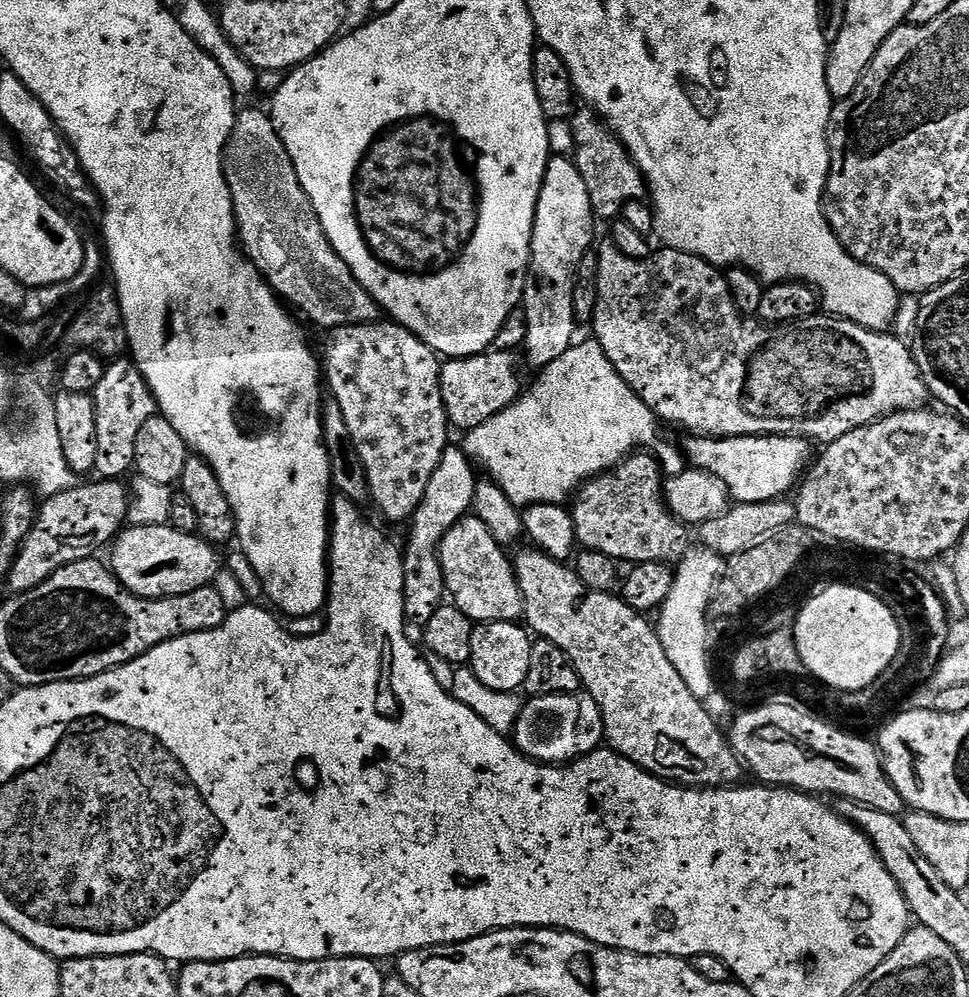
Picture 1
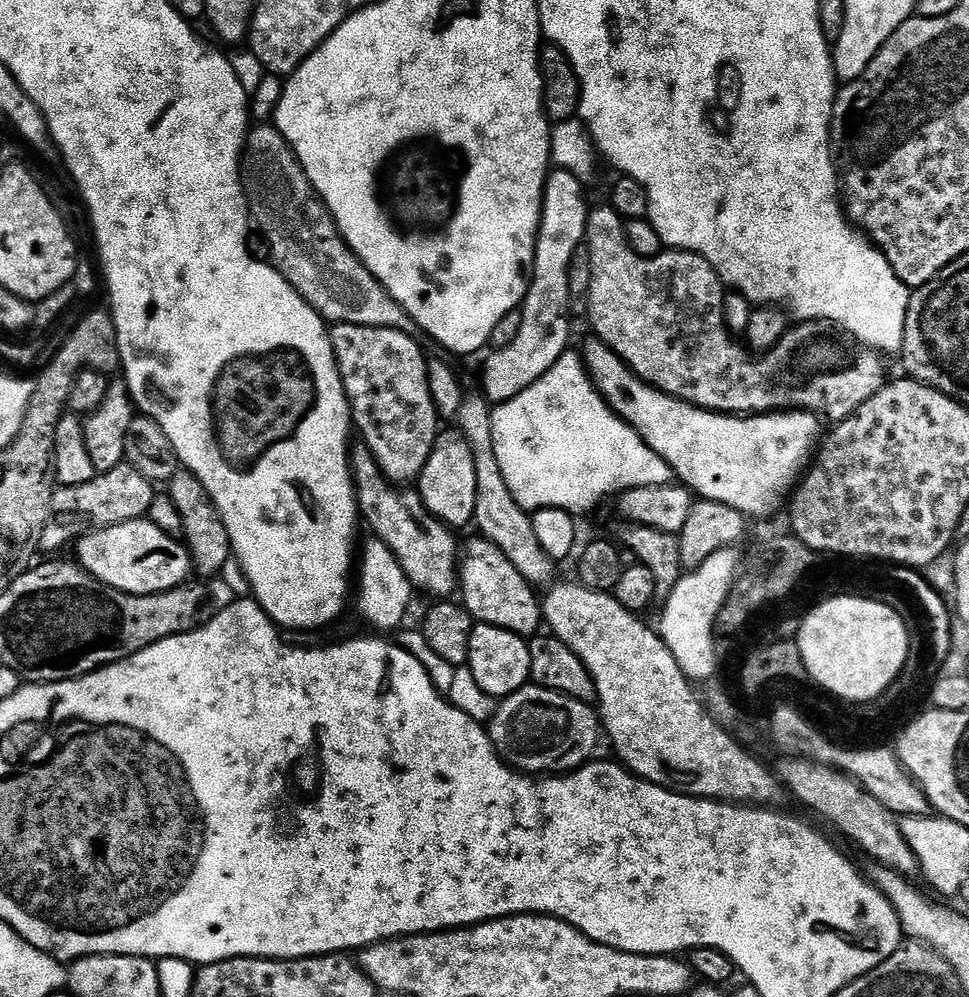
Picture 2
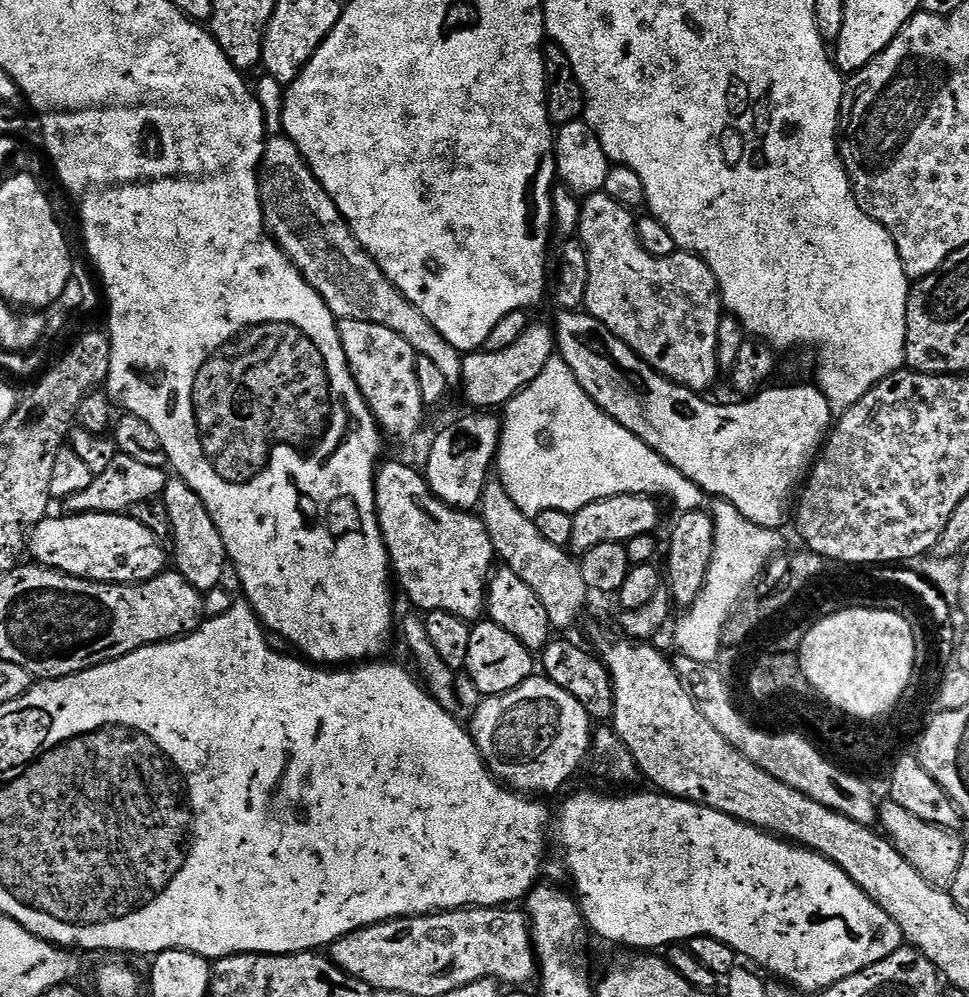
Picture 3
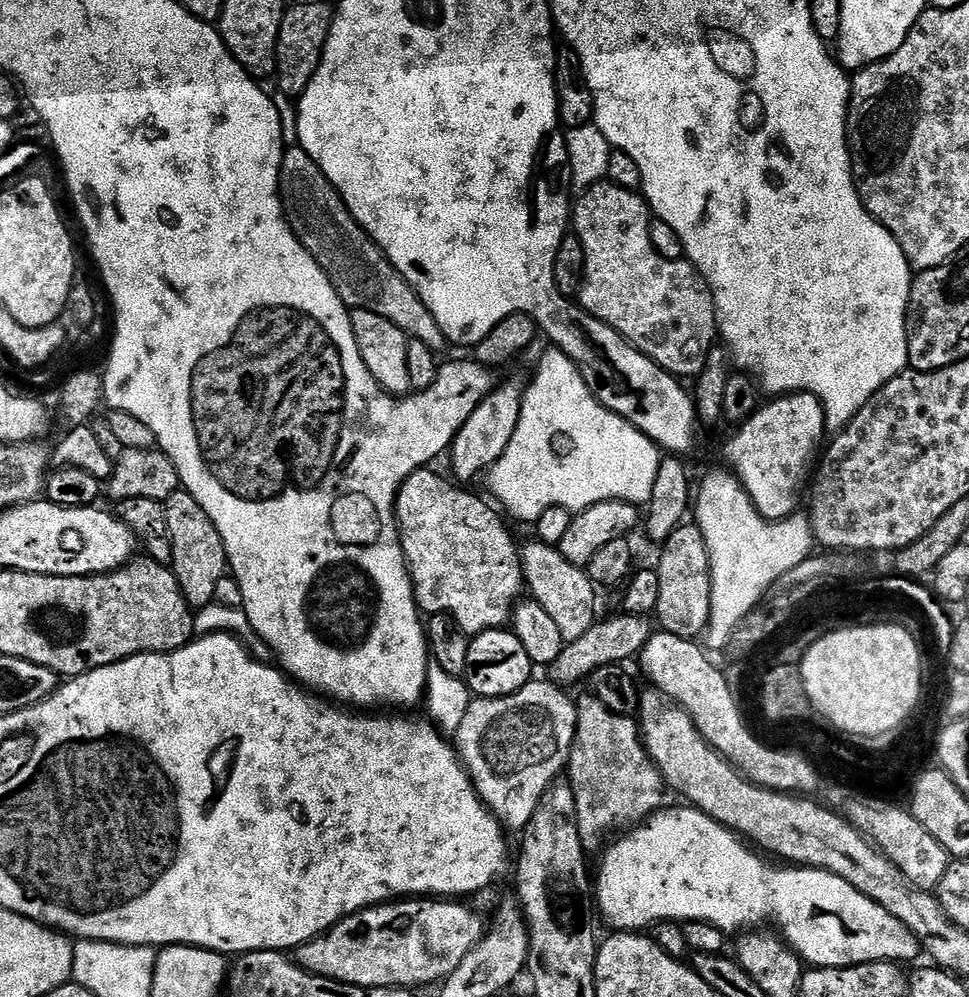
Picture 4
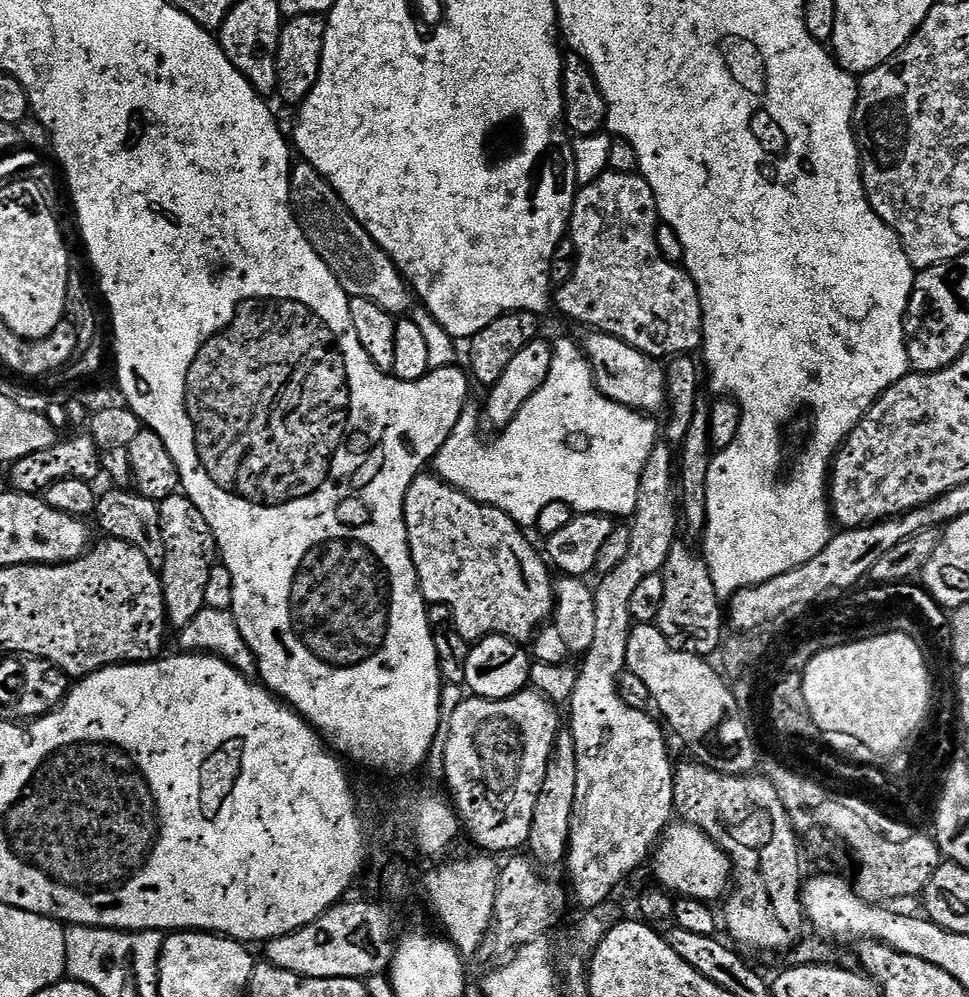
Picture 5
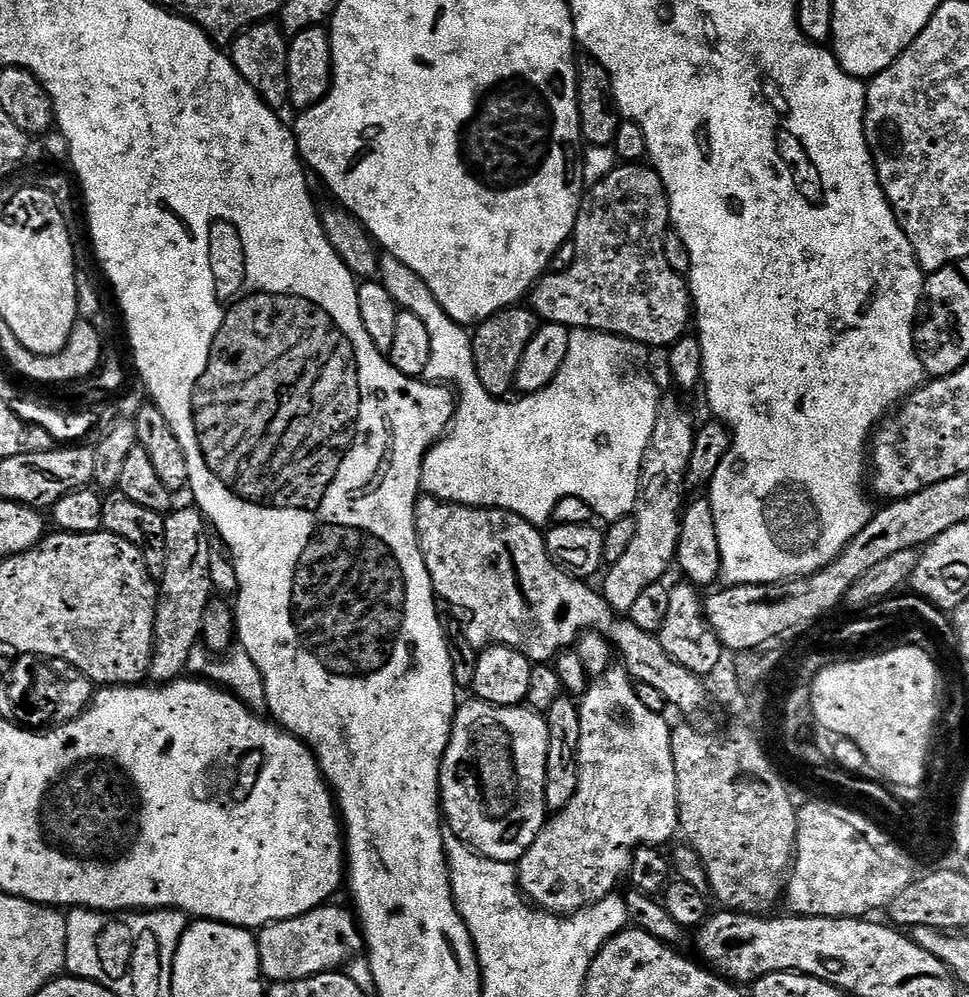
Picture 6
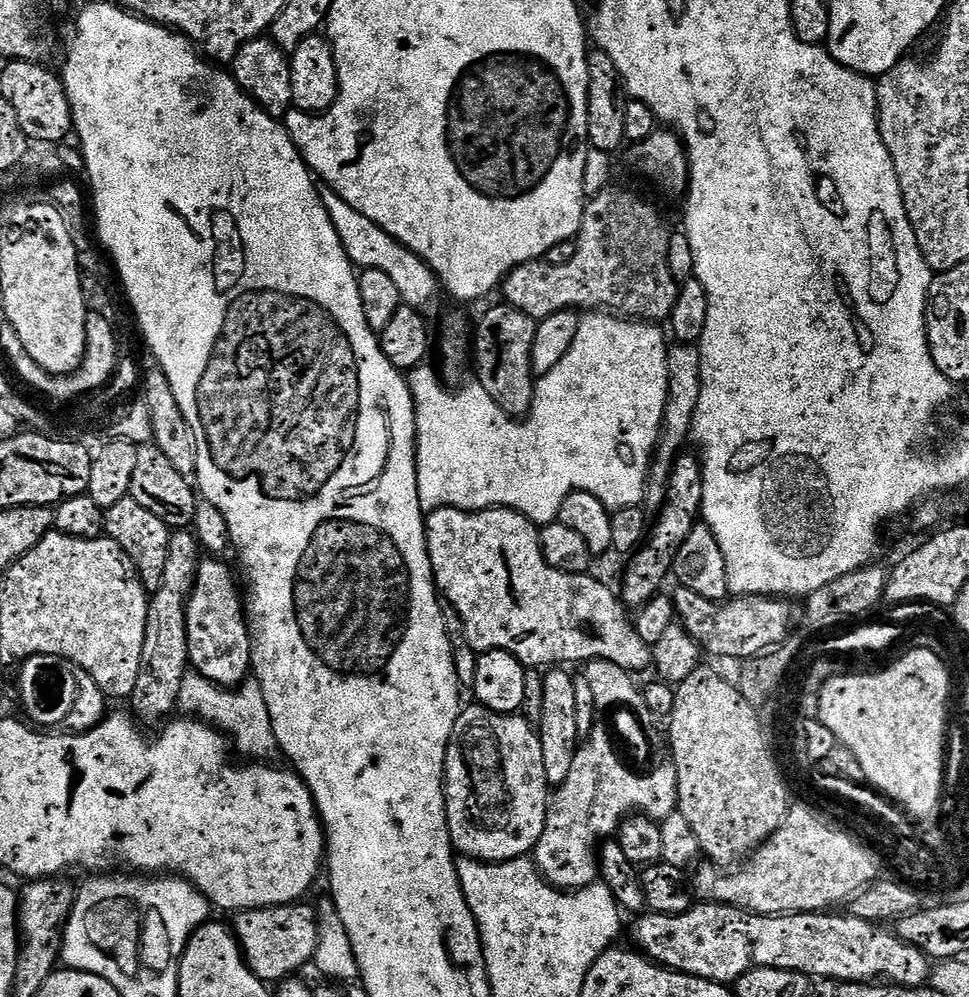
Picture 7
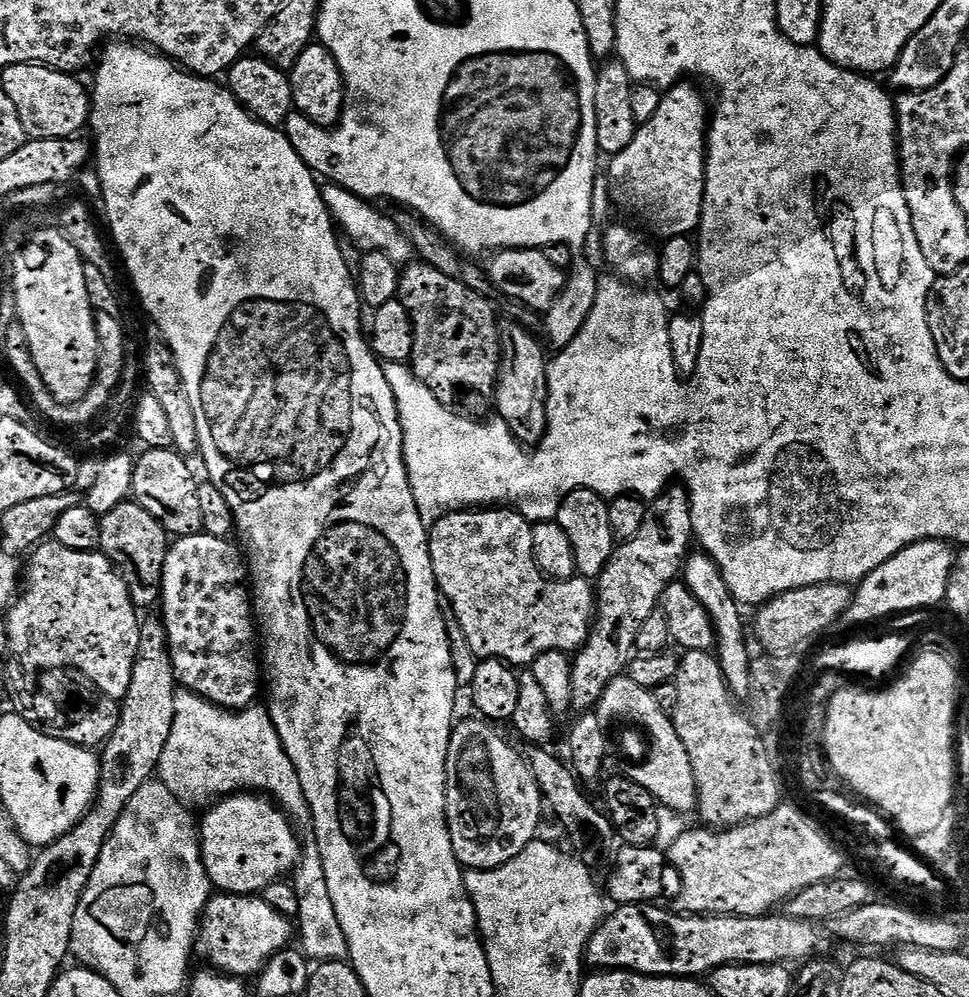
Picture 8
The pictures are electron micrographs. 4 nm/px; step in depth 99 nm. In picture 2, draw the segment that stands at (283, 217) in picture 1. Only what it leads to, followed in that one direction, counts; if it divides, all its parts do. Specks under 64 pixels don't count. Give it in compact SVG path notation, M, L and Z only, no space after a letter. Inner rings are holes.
M268 126L268 128L253 127L248 133L244 155L242 157L242 179L244 181L244 194L250 209L251 219L260 227L262 235L268 239L268 244L272 247L271 263L277 270L284 275L290 282L290 286L294 286L296 293L301 296L311 306L316 313L323 316L325 321L332 324L357 324L358 326L378 326L379 328L397 328L400 332L407 332L409 334L417 331L416 324L410 318L410 314L406 314L406 310L402 310L402 306L398 306L398 302L394 302L394 298L384 289L378 282L378 278L374 278L374 274L370 274L370 270L364 263L361 262L354 253L352 247L344 240L344 235L338 230L336 219L332 216L328 205L324 203L324 199L316 193L316 188L310 182L310 178L304 172L304 167L300 165L300 159L296 156L296 151L286 142L286 138L281 134L275 126Z

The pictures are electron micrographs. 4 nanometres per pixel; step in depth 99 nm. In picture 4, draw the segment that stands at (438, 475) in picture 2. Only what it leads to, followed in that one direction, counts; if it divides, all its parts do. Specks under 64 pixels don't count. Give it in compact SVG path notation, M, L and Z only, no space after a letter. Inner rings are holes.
M512 380L504 389L502 388L494 390L481 402L478 410L474 410L474 414L470 414L470 418L466 418L466 422L452 440L450 457L452 456L453 474L451 473L451 475L457 481L468 482L464 480L474 479L479 472L487 473L492 465L500 459L504 448L510 446L510 438L514 438L514 430L518 426L520 417L520 407L524 401L525 385Z

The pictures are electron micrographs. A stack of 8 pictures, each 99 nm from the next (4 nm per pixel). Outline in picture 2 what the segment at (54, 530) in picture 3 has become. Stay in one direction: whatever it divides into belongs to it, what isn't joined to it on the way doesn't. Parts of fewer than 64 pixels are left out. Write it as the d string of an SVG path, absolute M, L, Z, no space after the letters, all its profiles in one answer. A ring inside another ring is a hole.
M147 518L97 528L75 541L75 548L75 559L95 580L135 596L153 596L187 585L188 575L194 572L187 543L164 533Z

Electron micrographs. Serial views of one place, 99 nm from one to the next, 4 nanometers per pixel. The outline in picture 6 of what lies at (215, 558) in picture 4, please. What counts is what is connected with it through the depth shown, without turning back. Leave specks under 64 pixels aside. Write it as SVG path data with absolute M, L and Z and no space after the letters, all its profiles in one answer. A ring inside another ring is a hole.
M179 508L164 516L166 566L158 578L152 661L148 671L148 680L156 686L169 684L185 675L190 650L201 643L200 631L206 606L214 596L210 578L210 550L214 540L210 535L210 525L199 508Z

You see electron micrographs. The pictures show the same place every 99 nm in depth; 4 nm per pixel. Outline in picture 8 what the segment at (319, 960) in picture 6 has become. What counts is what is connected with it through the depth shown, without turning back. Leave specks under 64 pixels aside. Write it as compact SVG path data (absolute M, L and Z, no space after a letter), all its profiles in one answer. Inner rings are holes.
M216 894L204 907L196 934L194 952L205 960L205 965L225 976L255 977L274 954L289 947L294 940L294 924L260 894L233 896Z

